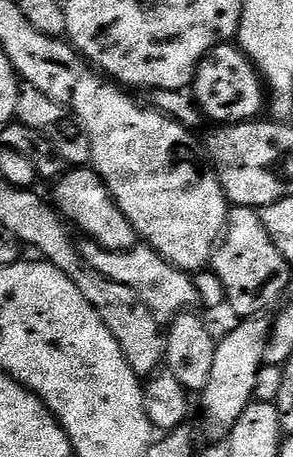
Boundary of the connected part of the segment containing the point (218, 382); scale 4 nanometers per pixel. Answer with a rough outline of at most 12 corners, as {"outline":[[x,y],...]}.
{"outline":[[270,319],[220,335],[200,391],[209,430],[224,439],[254,401]]}

